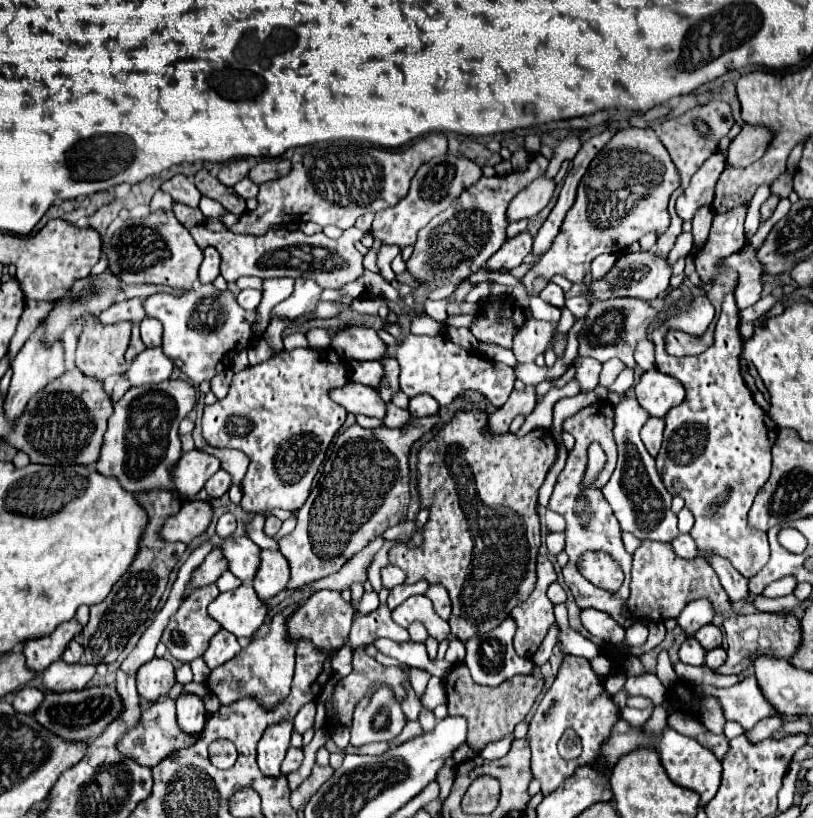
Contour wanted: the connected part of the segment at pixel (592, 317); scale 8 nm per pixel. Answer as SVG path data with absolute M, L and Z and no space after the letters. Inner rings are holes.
M614 297L614 299L606 299L606 301L596 299L586 315L584 329L578 335L578 339L580 339L578 353L584 357L594 357L600 363L604 363L612 357L618 357L628 367L634 367L636 365L634 347L640 339L646 339L646 329L656 319L656 315L658 315L658 311L648 301L642 301L642 299L634 299L634 297Z

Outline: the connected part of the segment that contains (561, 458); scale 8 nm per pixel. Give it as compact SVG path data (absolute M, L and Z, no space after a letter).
M558 447L558 455L556 457L556 461L554 465L549 470L545 481L538 492L538 504L544 507L547 507L550 497L552 495L555 483L557 481L557 477L560 472L563 470L566 460L568 457L568 451L564 451L564 449L560 449Z

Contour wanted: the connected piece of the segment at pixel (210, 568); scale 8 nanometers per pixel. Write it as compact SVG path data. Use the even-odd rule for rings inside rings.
M214 547L206 555L204 563L194 571L194 581L190 581L190 589L196 589L198 585L210 585L210 583L214 583L226 569L228 569L228 563L226 563L226 559L222 555L222 549Z

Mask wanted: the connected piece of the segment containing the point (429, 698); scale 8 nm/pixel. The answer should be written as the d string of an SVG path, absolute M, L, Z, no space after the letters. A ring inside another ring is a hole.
M432 676L422 696L421 703L427 709L434 709L436 705L440 705L440 703L444 703L444 701L446 701L446 691L444 689L443 680Z

